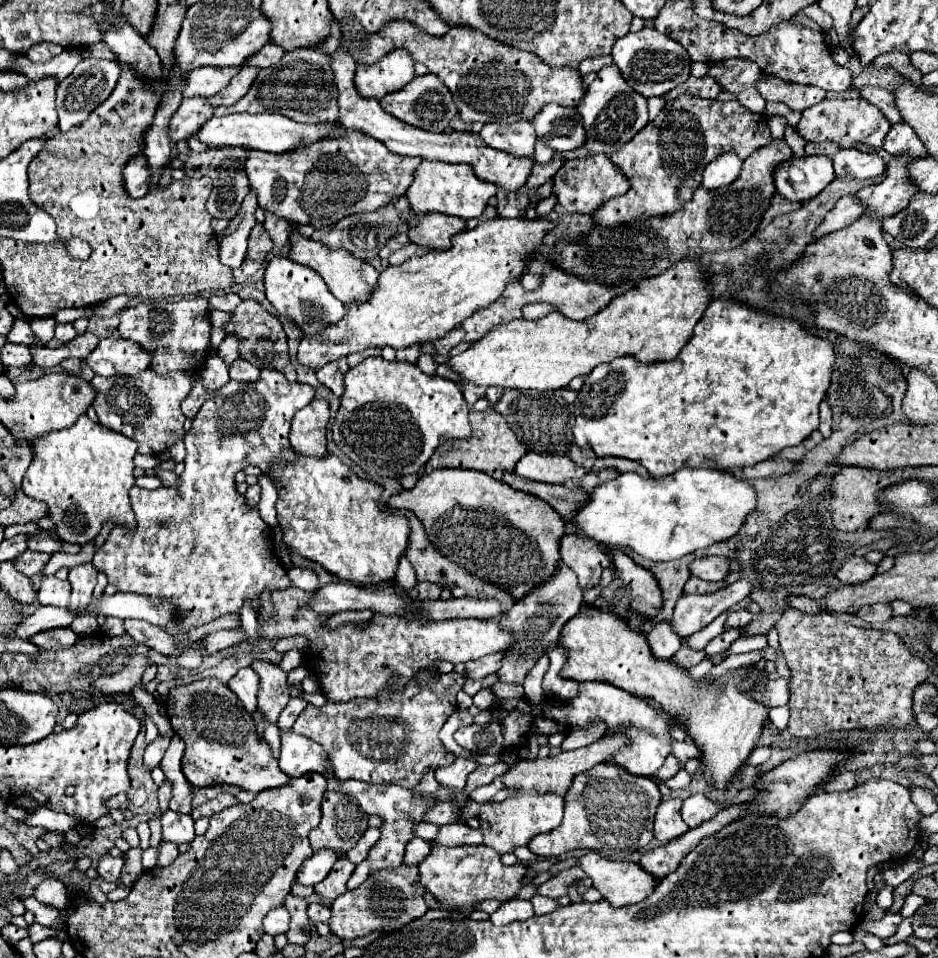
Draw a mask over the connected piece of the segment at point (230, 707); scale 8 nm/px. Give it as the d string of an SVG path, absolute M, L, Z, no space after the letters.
M202 679L174 687L164 701L174 733L186 743L182 771L190 785L208 787L228 783L260 793L290 783L290 777L278 767L278 759L272 755L268 741L256 735L250 713L242 707L236 693L218 679Z

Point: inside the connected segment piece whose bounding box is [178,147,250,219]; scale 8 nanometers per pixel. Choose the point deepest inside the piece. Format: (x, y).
(226, 165)

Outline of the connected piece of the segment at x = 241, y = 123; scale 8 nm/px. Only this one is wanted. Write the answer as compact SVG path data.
M232 113L224 117L212 117L198 129L194 139L206 143L206 145L240 145L248 149L260 149L260 151L270 151L270 153L284 153L292 151L302 143L314 143L322 137L338 137L340 129L336 127L324 127L324 125L302 125L296 123L280 113Z

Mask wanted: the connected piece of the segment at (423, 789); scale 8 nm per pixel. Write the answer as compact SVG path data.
M434 767L432 769L428 769L428 773L424 775L424 779L420 781L420 785L418 785L418 789L416 789L416 793L422 793L422 795L430 795L430 793L434 793L436 789L438 789L438 781L434 779Z

